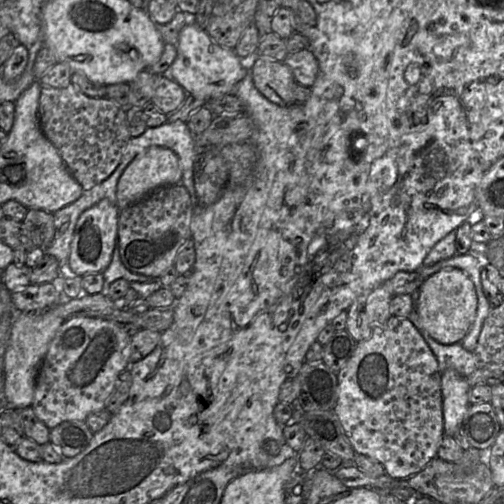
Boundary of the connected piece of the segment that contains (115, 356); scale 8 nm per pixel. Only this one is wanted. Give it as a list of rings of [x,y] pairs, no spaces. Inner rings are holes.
[[[79,316],[65,320],[58,328],[54,338],[50,342],[48,351],[44,357],[44,360],[42,361],[42,365],[36,379],[32,408],[38,419],[40,419],[49,429],[51,429],[64,421],[86,420],[91,413],[105,408],[106,401],[113,392],[119,375],[122,373],[122,371],[130,367],[130,342],[131,333],[107,319],[100,317]]]

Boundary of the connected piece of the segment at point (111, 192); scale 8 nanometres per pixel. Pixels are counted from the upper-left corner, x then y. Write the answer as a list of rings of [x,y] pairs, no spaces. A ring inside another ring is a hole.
[[[124,166],[121,173],[111,182],[112,185],[110,188],[108,186],[108,191],[98,197],[94,197],[94,195],[89,195],[89,190],[84,190],[80,198],[75,202],[53,213],[55,237],[52,244],[44,250],[46,254],[54,256],[59,261],[60,275],[69,272],[68,258],[70,254],[70,246],[80,215],[102,199],[108,199],[111,203],[117,205],[117,185],[126,168],[127,166]]]

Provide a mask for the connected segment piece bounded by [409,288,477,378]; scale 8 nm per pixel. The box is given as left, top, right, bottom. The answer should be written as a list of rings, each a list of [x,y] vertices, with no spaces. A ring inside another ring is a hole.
[[[420,288],[412,294],[412,311],[409,320],[416,327],[419,333],[428,344],[435,355],[439,370],[441,373],[451,369],[457,371],[461,376],[467,378],[477,370],[476,358],[473,352],[467,351],[461,343],[443,345],[435,341],[423,328],[419,319],[418,301],[420,297]]]

